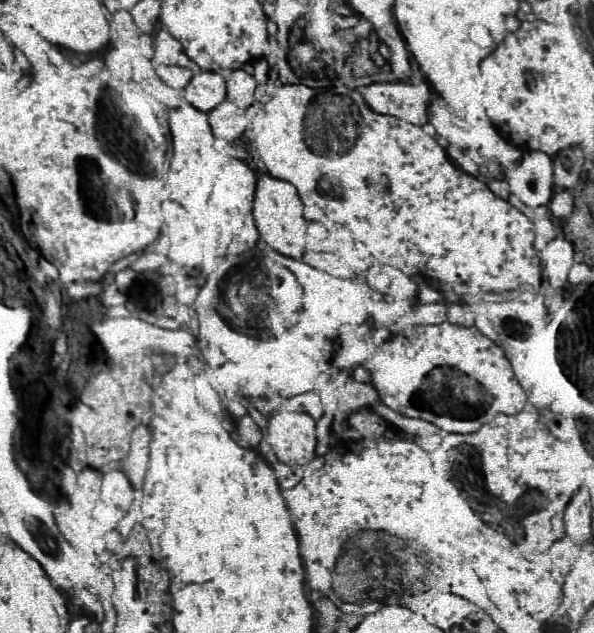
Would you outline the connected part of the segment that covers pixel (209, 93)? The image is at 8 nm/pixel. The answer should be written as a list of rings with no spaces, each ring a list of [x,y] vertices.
[[[216,72],[196,74],[192,82],[184,88],[184,100],[200,112],[210,112],[212,108],[226,100],[224,78]]]

